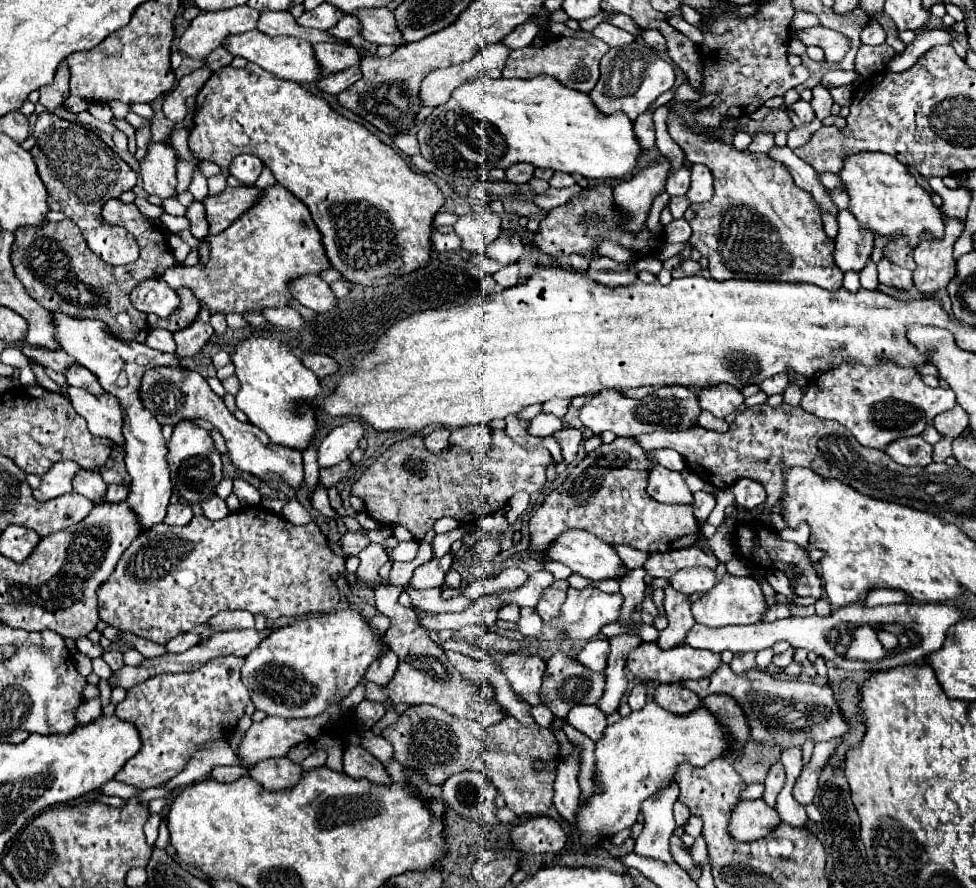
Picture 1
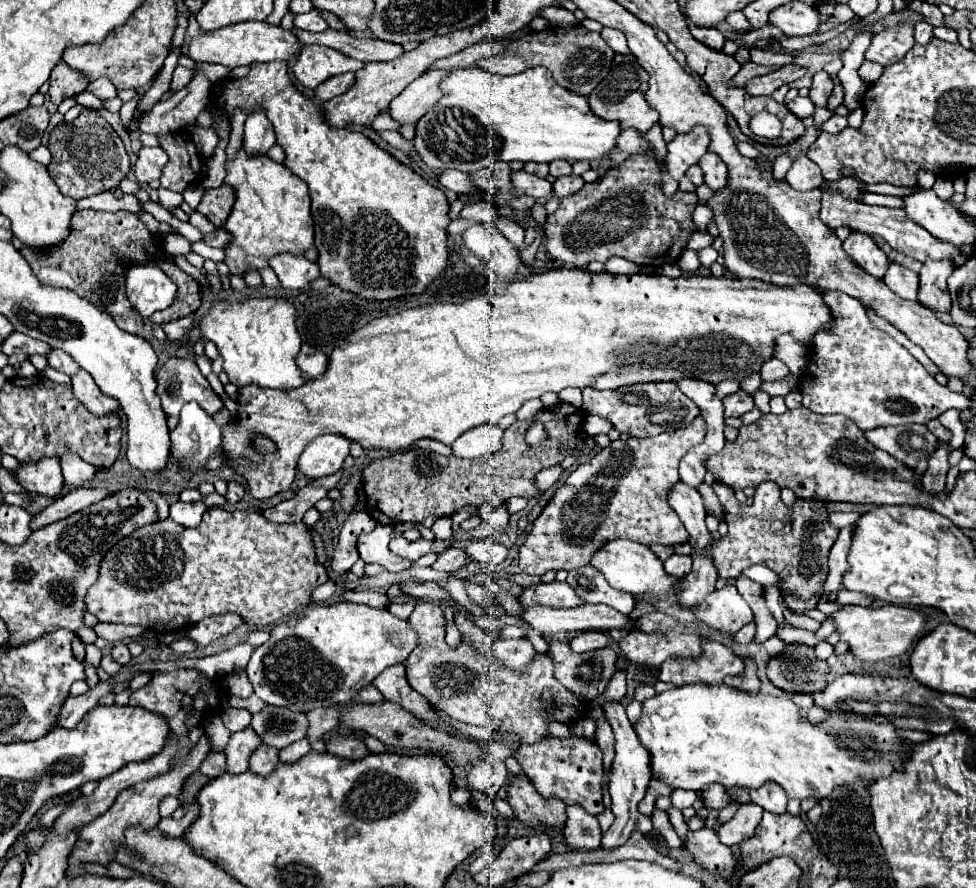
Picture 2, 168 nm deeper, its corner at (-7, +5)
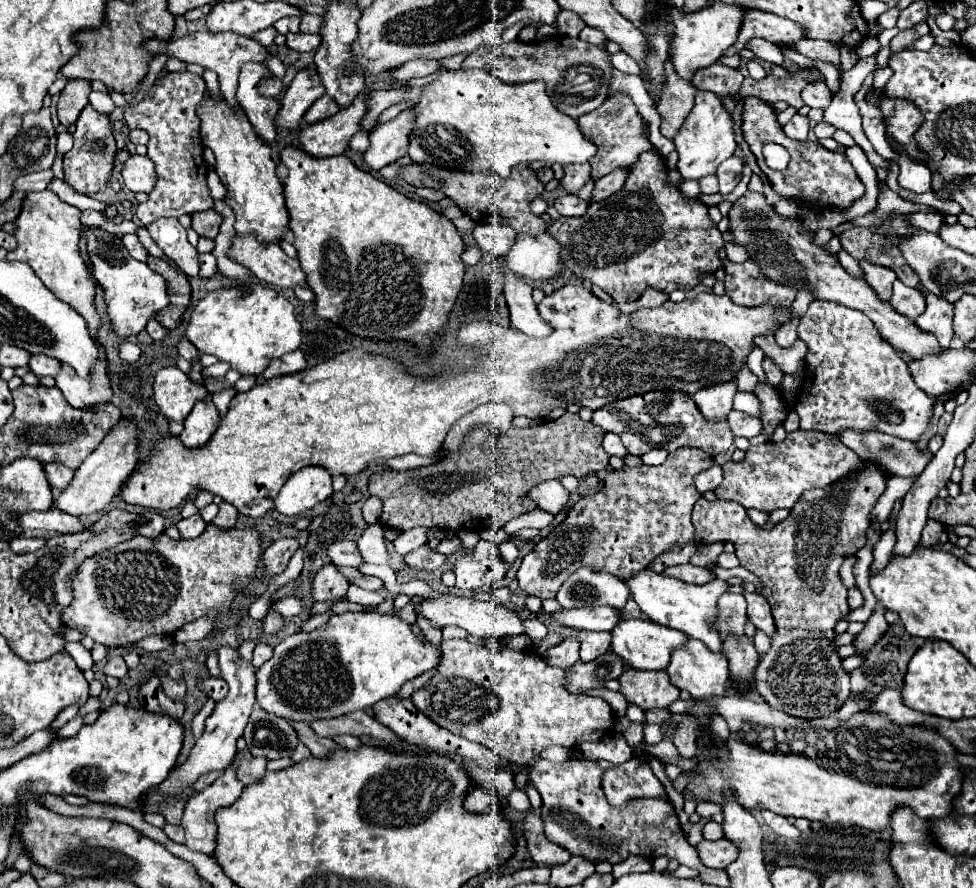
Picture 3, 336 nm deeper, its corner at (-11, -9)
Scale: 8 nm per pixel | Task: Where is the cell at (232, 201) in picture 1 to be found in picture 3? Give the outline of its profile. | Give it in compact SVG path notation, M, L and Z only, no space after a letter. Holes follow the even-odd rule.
M216 210L196 212L192 216L192 228L196 230L198 236L204 236L204 238L216 238L220 230L220 222L222 222L222 216Z

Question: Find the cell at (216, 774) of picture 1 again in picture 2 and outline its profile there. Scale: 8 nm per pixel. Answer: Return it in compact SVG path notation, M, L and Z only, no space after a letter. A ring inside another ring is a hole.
M210 754L202 766L200 766L200 772L206 774L208 778L216 778L220 774L226 772L226 756L224 754Z

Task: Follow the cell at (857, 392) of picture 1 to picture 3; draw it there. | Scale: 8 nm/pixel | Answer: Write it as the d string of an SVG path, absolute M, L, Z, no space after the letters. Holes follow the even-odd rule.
M814 300L798 324L798 336L808 346L802 396L798 396L798 404L794 406L800 416L802 430L818 430L828 434L834 434L840 428L880 430L904 440L920 440L932 420L932 398L920 392L910 376L908 364L880 336L868 316L832 300Z

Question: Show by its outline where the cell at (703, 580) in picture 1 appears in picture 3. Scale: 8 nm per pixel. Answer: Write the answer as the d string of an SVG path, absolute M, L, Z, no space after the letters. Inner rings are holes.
M680 564L680 566L670 566L664 570L664 574L672 576L672 578L678 578L682 582L688 582L688 584L706 584L712 580L712 572L706 570L706 568L700 568L700 566L694 566L694 564Z

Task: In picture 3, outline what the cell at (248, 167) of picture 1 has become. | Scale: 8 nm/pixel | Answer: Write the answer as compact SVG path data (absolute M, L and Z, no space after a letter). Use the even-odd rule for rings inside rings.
M246 64L246 68L242 68L242 76L238 76L236 98L238 104L246 110L256 134L262 136L268 144L274 144L274 116L280 104L276 98L262 98L258 92L258 84L270 76L272 72L266 64Z

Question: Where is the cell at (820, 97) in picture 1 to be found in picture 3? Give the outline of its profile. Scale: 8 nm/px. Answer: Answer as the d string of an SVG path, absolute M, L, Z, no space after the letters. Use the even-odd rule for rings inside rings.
M816 78L808 82L808 86L802 90L802 100L810 108L826 108L832 102L832 92L824 84L824 78Z

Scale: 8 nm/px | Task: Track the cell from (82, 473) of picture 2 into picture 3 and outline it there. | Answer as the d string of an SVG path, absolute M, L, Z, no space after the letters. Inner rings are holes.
M50 462L50 464L42 464L44 472L46 472L46 478L50 480L50 486L54 492L60 492L62 488L66 488L72 480L72 470L66 468L64 464L60 462Z

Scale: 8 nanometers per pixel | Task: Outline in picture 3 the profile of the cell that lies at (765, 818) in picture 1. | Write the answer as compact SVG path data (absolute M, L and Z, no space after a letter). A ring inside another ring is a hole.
M726 838L716 840L716 842L702 840L696 848L698 848L698 856L700 856L702 864L706 864L708 868L724 870L734 860L734 856L738 856L738 848L732 842L728 842Z

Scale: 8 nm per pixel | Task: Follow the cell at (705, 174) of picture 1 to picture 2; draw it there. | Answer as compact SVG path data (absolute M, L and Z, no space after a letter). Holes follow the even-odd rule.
M704 154L698 162L698 166L702 168L704 172L704 182L716 192L720 188L726 186L726 178L728 178L728 172L726 172L726 164L720 160L720 158L714 158L714 154Z

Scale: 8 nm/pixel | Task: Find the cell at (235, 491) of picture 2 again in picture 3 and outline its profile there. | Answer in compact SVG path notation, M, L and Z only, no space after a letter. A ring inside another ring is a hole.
M220 502L218 514L216 514L216 518L210 524L220 526L220 528L234 528L236 520L238 520L238 510L232 504L228 504L228 502Z

